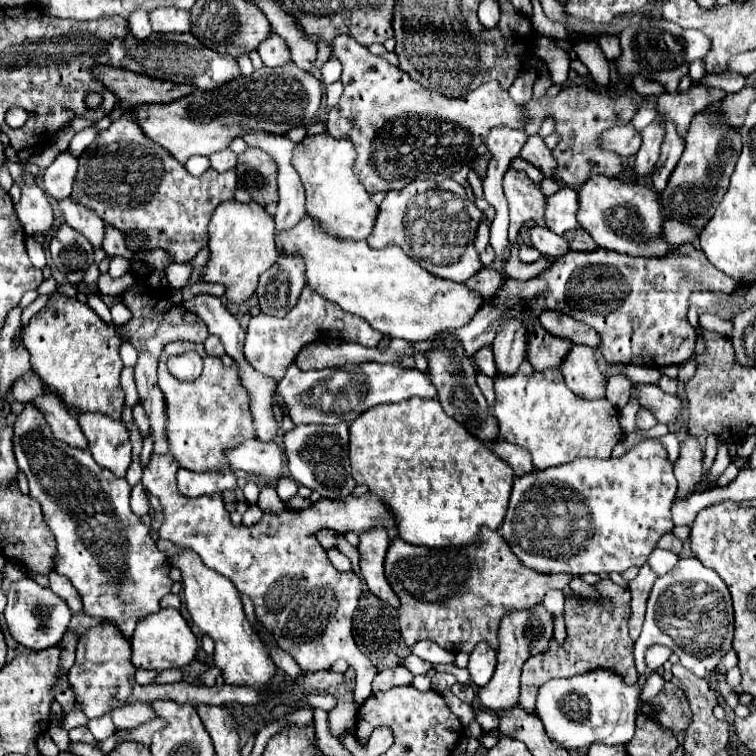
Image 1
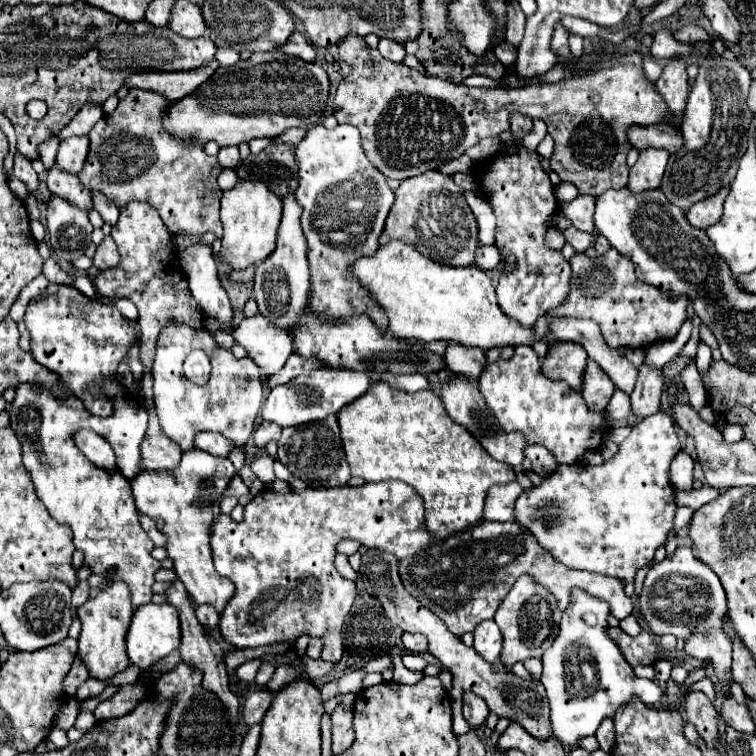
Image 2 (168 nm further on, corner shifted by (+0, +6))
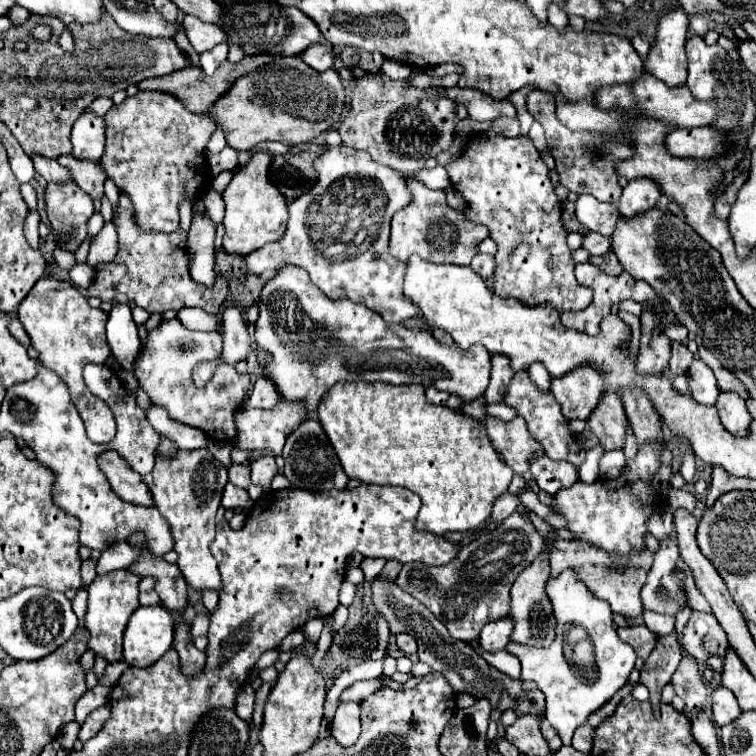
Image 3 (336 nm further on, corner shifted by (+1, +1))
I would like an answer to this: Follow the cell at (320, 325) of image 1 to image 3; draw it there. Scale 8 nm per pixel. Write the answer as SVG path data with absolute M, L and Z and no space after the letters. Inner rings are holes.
M344 144L334 148L330 146L328 152L316 160L316 168L318 168L316 186L310 192L296 198L294 202L290 202L288 206L290 220L282 240L266 244L266 248L258 248L250 256L246 256L250 272L260 276L262 280L270 280L278 272L278 268L294 264L298 268L304 268L310 274L312 284L316 284L332 300L348 298L352 302L364 304L366 308L378 312L386 322L400 324L410 318L418 318L426 324L426 318L422 316L422 312L418 312L418 306L410 304L402 292L406 264L396 260L388 252L390 220L398 210L406 208L412 200L406 186L406 178L398 170L374 162L370 154L358 152Z

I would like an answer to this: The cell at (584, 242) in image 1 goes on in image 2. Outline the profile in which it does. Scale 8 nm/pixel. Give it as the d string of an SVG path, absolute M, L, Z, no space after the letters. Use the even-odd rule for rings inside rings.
M595 233L595 243L593 243L585 253L587 253L587 255L591 255L591 257L597 257L597 255L603 255L607 249L609 249L609 243L607 243L601 235L597 235L597 233Z

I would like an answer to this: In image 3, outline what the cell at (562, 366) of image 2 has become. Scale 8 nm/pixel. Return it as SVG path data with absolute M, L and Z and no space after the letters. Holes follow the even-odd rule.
M586 366L576 368L558 380L552 380L550 392L558 400L566 418L588 420L588 416L594 412L600 398L604 396L606 386L602 376Z

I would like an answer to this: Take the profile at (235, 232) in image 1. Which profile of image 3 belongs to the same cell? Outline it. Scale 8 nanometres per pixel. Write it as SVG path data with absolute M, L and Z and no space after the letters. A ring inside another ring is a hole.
M256 152L246 164L238 166L238 172L222 192L226 202L226 216L224 216L224 250L226 252L238 252L238 254L250 254L258 248L262 248L268 242L276 242L286 232L286 220L288 220L288 204L282 192L270 184L270 152Z

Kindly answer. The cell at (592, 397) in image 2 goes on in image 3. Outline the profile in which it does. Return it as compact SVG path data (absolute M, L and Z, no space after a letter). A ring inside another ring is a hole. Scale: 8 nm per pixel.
M614 392L604 394L598 408L588 418L588 426L598 436L604 452L624 450L628 420L626 420L624 404L618 396L614 396Z

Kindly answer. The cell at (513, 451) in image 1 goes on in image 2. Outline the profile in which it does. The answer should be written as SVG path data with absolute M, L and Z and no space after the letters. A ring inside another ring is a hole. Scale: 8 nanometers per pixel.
M527 445L523 453L525 453L525 459L531 461L531 471L535 471L537 475L549 475L557 467L557 461L553 459L553 455L539 445Z

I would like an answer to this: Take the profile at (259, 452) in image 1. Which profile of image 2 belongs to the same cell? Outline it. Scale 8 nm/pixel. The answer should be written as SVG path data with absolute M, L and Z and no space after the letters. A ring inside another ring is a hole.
M203 431L203 433L195 435L195 447L203 449L203 451L207 451L211 455L227 457L235 449L235 443L227 443L227 439L223 439L223 435L219 435L219 433Z

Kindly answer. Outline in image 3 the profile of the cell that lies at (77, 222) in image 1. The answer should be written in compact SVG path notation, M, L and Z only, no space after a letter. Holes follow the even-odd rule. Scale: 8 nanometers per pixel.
M32 154L30 158L32 158L32 162L34 162L36 172L38 172L46 182L60 182L60 184L64 184L64 182L74 180L72 174L70 174L64 166L60 166L56 160L46 158L46 156L40 156L40 154Z

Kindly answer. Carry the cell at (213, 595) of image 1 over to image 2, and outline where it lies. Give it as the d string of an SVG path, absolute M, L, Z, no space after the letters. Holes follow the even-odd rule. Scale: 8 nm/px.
M193 449L183 453L183 459L173 471L141 471L131 479L131 489L135 505L141 513L165 521L161 533L167 537L167 555L173 559L173 569L181 577L189 597L195 605L211 605L221 615L227 603L231 601L235 587L227 577L221 577L213 567L211 545L209 545L209 527L215 517L213 509L221 501L223 491L235 467L225 457L207 455L205 451Z

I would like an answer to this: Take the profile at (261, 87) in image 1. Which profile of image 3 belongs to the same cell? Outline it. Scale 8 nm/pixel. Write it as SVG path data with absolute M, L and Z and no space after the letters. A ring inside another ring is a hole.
M290 56L276 58L276 62L238 78L232 90L214 104L210 116L222 126L228 146L252 150L266 140L278 140L288 146L312 142L340 122L344 104L346 92L336 70L316 72L298 56Z

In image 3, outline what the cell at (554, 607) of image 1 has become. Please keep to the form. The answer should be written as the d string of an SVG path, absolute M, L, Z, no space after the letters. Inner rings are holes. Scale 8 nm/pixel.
M564 570L554 578L550 576L546 582L546 596L550 598L556 618L556 638L550 648L530 648L526 644L510 642L506 650L520 658L520 678L534 680L546 696L546 720L568 746L574 730L588 722L588 716L626 684L636 654L630 644L618 638L610 606L604 600L598 600L586 584L574 576L574 570Z

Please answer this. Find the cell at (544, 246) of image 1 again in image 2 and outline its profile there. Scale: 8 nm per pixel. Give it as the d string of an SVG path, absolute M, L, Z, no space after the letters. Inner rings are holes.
M575 227L565 229L563 235L565 235L565 241L567 241L569 245L573 245L573 249L579 251L579 253L585 251L585 249L591 245L591 241L593 241L593 233L583 233L583 231L577 231Z

